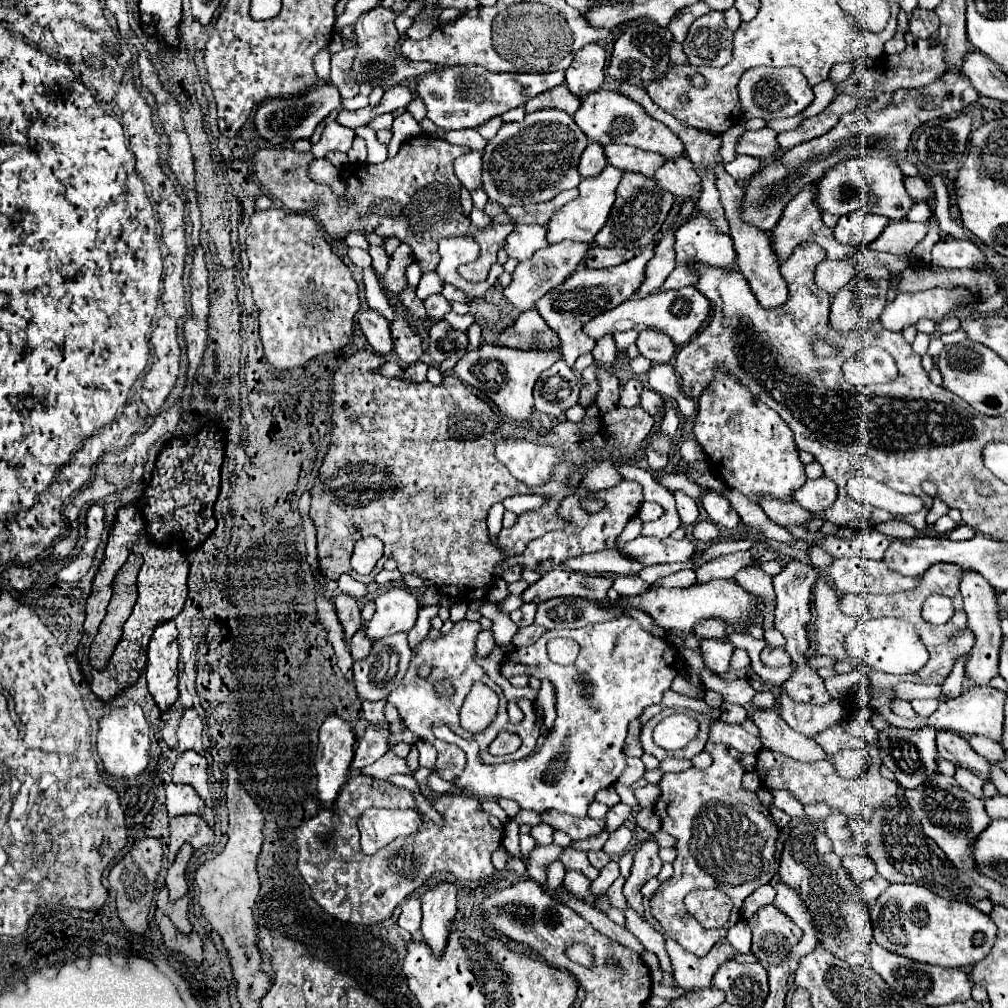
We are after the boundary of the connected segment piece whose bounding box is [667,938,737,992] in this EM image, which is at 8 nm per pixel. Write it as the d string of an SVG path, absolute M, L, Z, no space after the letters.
M721 938L713 950L705 958L695 958L693 954L687 954L675 940L667 940L667 954L671 956L673 968L675 968L675 982L685 992L695 992L701 988L711 986L711 974L719 968L719 962L725 962L731 956L737 956L737 950L731 948L731 944Z

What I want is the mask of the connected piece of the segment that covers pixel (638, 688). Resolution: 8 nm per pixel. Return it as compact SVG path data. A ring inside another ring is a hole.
M617 618L579 629L549 630L535 644L515 648L507 654L499 672L507 680L513 676L529 676L553 684L557 706L553 728L535 754L523 760L487 766L479 758L475 740L465 740L447 726L435 724L435 738L457 744L467 754L467 766L455 776L453 784L477 798L511 798L520 809L559 810L575 818L585 818L595 794L615 784L625 772L627 756L623 746L629 722L635 720L645 706L661 704L673 678L685 676L683 660L677 658L673 646L645 632L633 618ZM553 638L571 638L579 644L581 650L573 666L559 666L549 660L547 642Z

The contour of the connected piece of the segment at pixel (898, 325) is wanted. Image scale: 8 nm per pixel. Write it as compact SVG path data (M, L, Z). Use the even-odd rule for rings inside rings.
M933 288L925 292L915 292L911 296L895 296L893 302L889 302L881 314L881 324L887 330L903 330L907 326L913 326L921 318L929 318L933 322L939 322L943 316L947 316L953 308L957 308L963 302L971 302L971 292L967 288Z

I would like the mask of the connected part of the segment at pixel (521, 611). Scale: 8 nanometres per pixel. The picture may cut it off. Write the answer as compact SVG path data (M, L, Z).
M523 604L523 606L521 606L521 608L517 608L515 612L511 612L509 616L511 616L511 618L515 618L515 622L519 622L519 624L527 626L527 624L533 624L535 610L537 610L537 606L535 606L535 604Z

